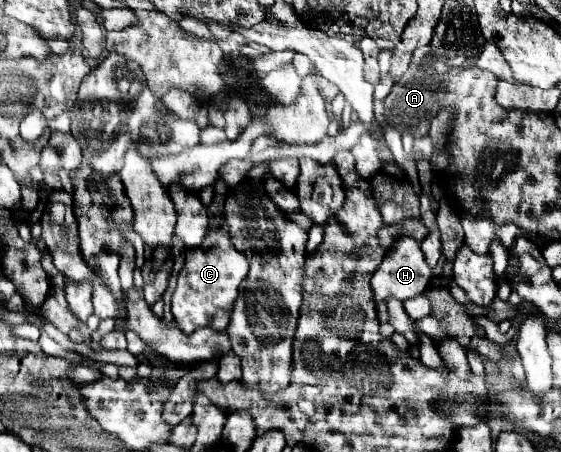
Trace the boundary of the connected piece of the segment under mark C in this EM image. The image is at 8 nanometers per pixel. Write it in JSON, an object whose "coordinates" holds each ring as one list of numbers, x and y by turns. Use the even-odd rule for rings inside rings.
{"coordinates":[[195,248,187,252,185,266,177,276,177,286,173,290,171,312,175,312,175,322,185,334,191,334,199,326,209,326,217,332,225,332,229,326,229,310,239,296,239,284,247,276,249,260,245,254,235,248,227,248,223,252,211,248]]}

